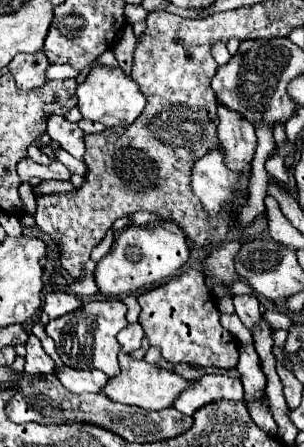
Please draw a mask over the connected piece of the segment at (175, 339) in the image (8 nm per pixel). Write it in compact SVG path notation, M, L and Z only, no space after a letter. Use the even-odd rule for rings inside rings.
M184 271L182 275L178 275L178 277L174 277L174 279L170 279L168 283L164 283L164 285L158 285L158 287L154 287L154 289L150 289L150 291L146 291L146 293L142 293L142 295L138 295L138 303L140 303L140 307L142 307L142 311L140 311L140 325L144 327L144 331L146 331L146 337L148 337L148 341L150 341L150 345L158 345L160 349L162 349L162 357L168 361L168 363L198 363L198 365L214 365L214 367L236 367L238 365L238 349L236 349L236 339L220 325L220 315L218 315L218 309L216 309L216 301L214 301L214 297L212 297L212 293L210 293L210 289L206 287L206 283L204 283L204 275L200 273L200 271Z

